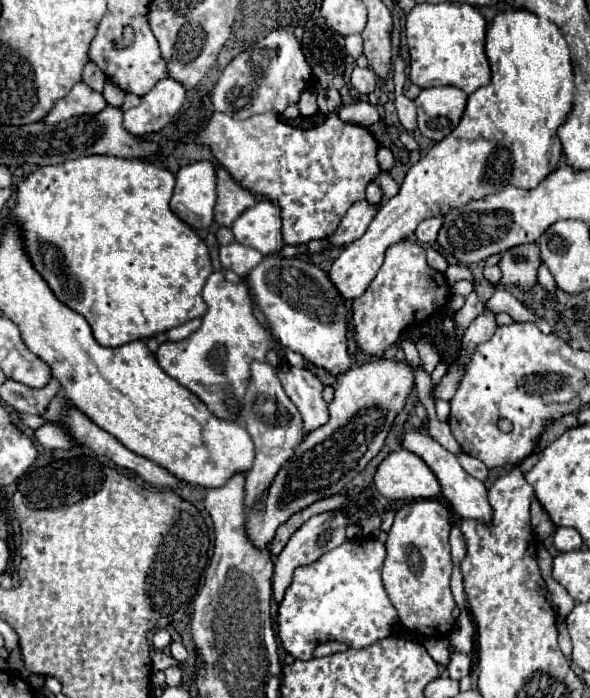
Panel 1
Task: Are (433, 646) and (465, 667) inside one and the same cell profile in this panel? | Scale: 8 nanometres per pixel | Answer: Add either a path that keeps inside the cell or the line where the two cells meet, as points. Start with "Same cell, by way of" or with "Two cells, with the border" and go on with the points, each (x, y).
Two cells, with the border (446, 667), (449, 662), (448, 648), (450, 647), (451, 643)

